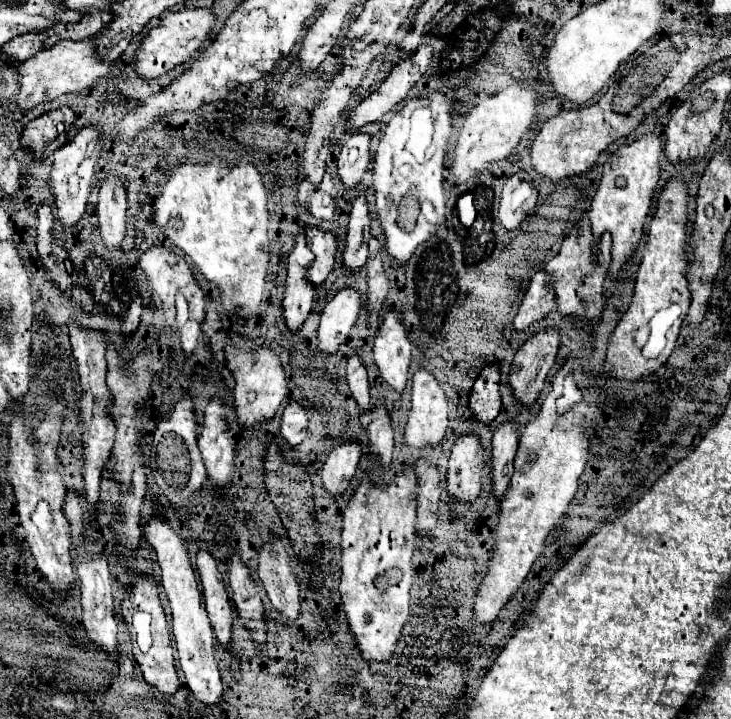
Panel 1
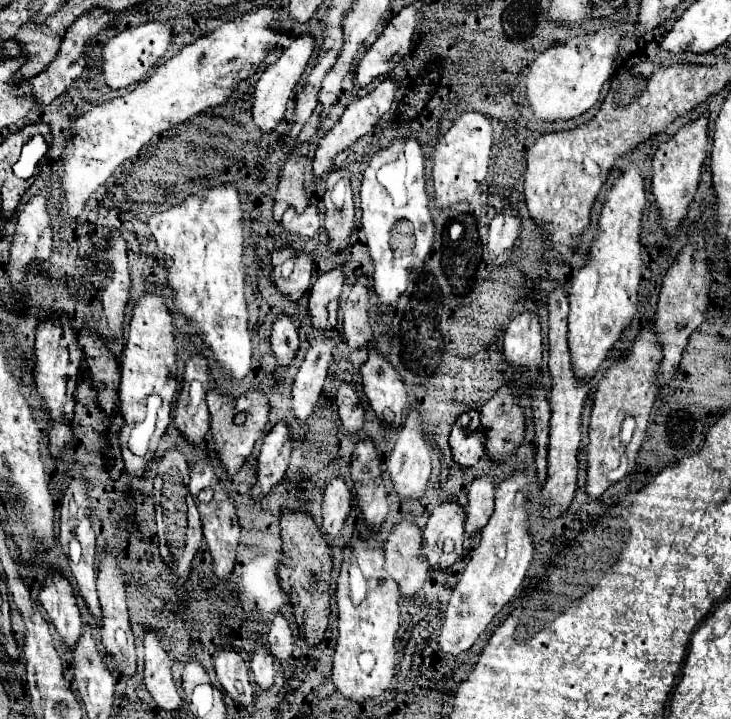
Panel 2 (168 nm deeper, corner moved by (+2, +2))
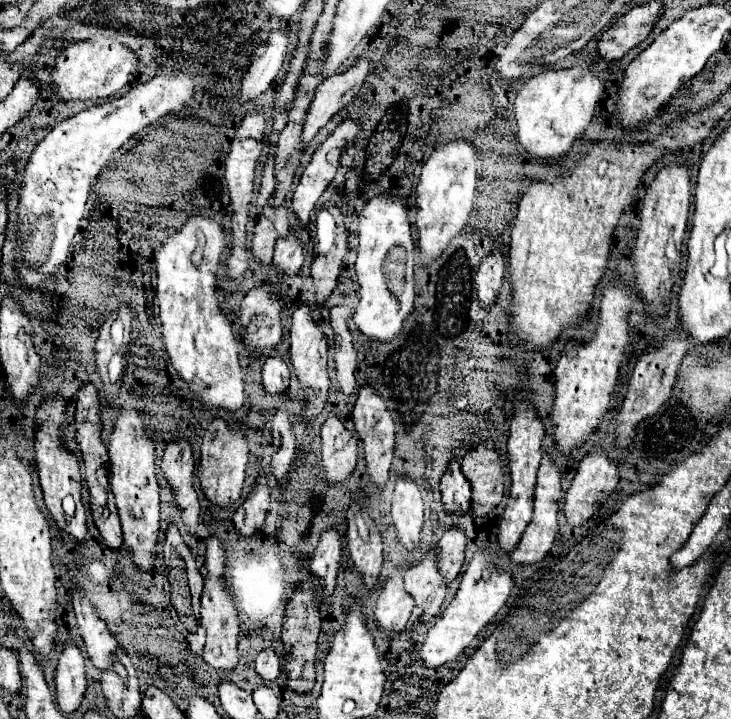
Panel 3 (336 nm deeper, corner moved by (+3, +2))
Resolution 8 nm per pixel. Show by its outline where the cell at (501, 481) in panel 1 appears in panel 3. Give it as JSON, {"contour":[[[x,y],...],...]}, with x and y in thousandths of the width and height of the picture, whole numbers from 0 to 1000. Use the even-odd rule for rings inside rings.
{"contour":[[[618,733],[607,741],[607,747],[599,755],[602,772],[607,777],[602,780],[602,794],[613,800],[613,811],[629,797],[635,783],[635,764],[637,764],[637,741],[632,733]]]}

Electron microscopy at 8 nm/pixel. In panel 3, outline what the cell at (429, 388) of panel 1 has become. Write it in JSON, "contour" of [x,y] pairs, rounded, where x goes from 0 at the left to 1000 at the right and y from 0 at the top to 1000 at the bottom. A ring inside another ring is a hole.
{"contour":[[[558,661],[542,666],[534,713],[550,758],[555,764],[569,764],[580,727],[580,694],[575,677]]]}

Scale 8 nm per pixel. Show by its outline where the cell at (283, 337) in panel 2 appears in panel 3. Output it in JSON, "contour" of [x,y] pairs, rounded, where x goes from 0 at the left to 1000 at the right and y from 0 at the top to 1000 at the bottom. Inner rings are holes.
{"contour":[[[383,494],[367,497],[361,510],[358,510],[358,533],[361,533],[364,547],[391,544],[394,530],[397,530],[397,516],[394,516],[391,499]]]}

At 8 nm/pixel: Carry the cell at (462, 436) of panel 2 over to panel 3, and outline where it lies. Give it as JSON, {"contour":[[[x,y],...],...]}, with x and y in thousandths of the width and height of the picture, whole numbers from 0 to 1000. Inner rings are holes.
{"contour":[[[627,636],[616,638],[610,658],[602,669],[602,683],[605,683],[605,697],[613,711],[640,711],[646,680],[637,661],[629,652]]]}

